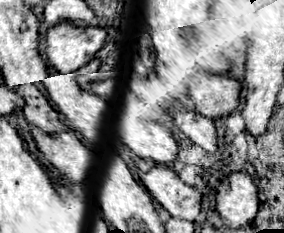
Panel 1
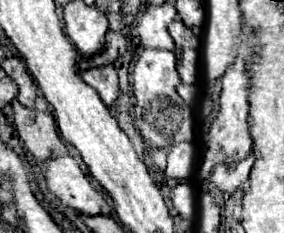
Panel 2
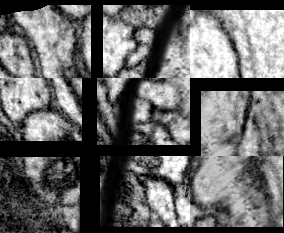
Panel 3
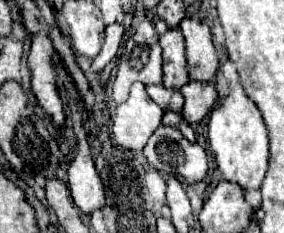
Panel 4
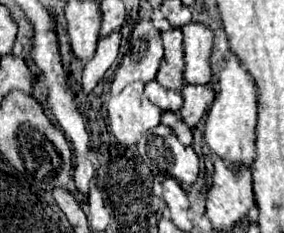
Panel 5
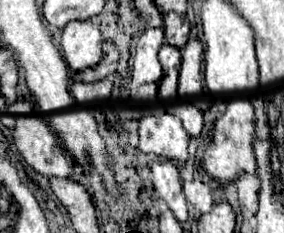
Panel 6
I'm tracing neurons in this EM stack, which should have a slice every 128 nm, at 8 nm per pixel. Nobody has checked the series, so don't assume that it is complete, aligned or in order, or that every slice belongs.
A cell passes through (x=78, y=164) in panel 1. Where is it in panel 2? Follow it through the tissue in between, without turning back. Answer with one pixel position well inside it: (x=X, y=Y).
(x=40, y=130)

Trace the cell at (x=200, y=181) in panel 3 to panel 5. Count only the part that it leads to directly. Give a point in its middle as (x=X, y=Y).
(x=233, y=195)

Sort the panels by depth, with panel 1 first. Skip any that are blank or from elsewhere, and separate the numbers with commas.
1, 2, 6, 3, 5, 4

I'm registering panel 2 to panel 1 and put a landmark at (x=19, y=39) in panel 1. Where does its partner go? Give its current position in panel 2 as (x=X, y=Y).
(x=33, y=22)

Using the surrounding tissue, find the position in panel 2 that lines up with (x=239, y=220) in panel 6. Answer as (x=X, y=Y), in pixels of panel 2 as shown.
(x=219, y=223)

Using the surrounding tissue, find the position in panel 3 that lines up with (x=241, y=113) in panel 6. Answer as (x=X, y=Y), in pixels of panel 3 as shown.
(x=233, y=134)

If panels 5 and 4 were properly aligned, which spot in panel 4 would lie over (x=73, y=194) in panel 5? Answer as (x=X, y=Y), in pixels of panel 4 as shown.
(x=69, y=188)

